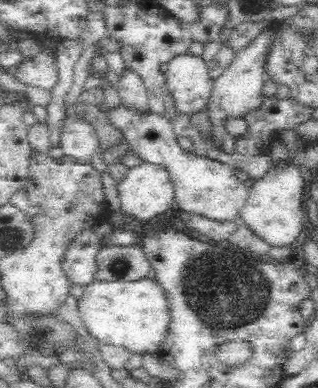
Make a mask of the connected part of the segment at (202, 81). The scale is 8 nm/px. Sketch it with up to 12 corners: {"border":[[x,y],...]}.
{"border":[[181,55],[165,71],[178,114],[205,111],[214,80],[203,58]]}

